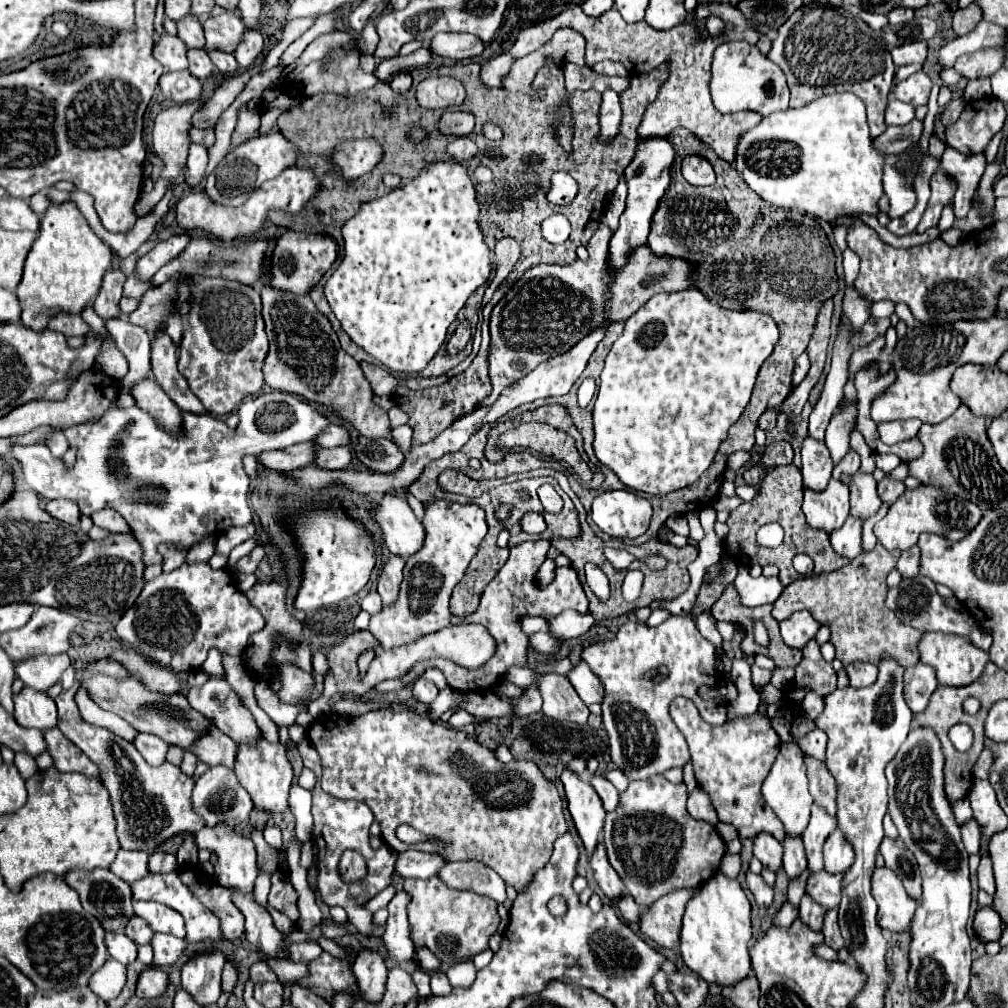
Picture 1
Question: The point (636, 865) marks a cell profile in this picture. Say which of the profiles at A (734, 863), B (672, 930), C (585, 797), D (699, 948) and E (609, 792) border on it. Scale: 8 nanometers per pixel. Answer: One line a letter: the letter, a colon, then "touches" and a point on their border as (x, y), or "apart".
A: touches (720, 861)
B: touches (668, 893)
C: touches (603, 826)
D: touches (705, 881)
E: touches (616, 806)

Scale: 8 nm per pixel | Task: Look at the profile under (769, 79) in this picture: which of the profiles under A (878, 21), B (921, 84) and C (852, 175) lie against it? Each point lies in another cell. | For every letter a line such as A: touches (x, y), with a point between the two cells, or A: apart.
A: apart
B: apart
C: touches (775, 112)

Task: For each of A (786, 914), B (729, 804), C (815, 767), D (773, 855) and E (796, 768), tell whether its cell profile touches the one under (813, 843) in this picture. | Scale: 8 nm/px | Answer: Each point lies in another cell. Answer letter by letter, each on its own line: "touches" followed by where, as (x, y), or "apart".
A: apart
B: apart
C: touches (824, 811)
D: apart
E: touches (808, 820)

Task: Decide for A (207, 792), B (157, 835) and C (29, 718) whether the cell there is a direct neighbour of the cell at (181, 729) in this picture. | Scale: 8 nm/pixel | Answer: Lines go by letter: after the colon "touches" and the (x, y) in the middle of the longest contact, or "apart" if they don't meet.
A: apart
B: touches (102, 673)
C: apart

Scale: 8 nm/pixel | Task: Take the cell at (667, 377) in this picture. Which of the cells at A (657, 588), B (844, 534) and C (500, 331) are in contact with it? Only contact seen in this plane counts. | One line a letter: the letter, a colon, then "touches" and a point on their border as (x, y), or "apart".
A: touches (751, 391)
B: apart
C: touches (658, 293)

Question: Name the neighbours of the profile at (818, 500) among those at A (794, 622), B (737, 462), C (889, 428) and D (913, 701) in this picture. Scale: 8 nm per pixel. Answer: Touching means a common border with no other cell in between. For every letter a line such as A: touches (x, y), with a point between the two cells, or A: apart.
A: apart
B: apart
C: apart
D: apart

